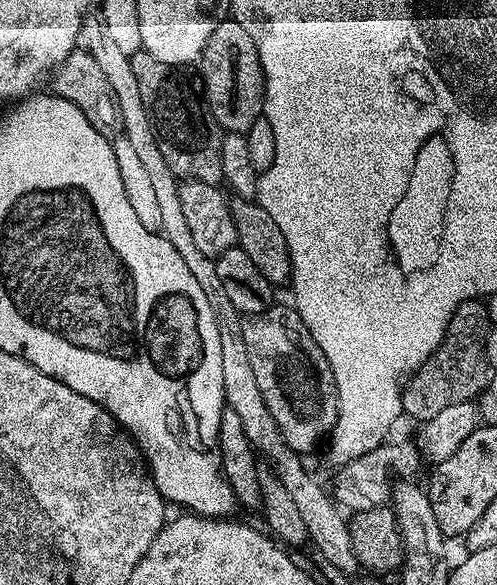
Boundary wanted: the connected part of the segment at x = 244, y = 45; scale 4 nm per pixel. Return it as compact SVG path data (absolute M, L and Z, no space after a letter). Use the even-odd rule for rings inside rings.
M225 17L210 33L198 60L198 74L203 79L204 97L221 132L247 133L264 114L264 70L254 45L254 37L242 29L237 19Z

